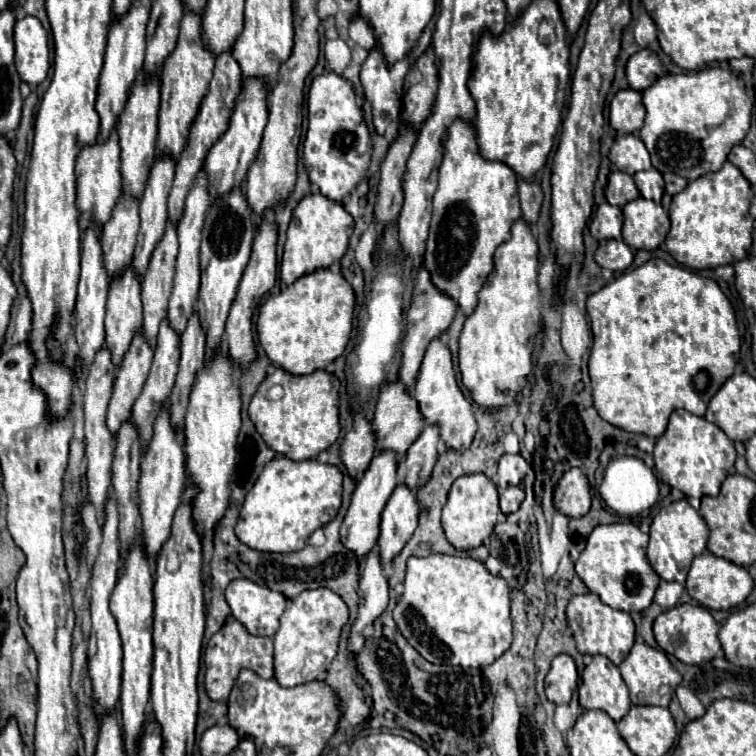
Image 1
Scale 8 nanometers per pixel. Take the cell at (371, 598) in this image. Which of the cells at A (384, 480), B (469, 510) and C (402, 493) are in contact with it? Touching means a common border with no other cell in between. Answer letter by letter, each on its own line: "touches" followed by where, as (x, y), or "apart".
A: touches (367, 554)
B: apart
C: touches (379, 554)

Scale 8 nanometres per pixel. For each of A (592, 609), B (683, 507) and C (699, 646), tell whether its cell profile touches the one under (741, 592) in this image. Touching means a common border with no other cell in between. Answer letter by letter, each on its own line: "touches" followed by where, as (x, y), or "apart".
A: apart
B: touches (690, 565)
C: touches (704, 606)

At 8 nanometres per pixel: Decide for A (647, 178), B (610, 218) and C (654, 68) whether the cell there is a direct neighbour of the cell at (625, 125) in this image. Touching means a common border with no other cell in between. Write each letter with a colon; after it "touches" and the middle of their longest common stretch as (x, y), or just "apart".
A: apart
B: apart
C: touches (633, 89)

